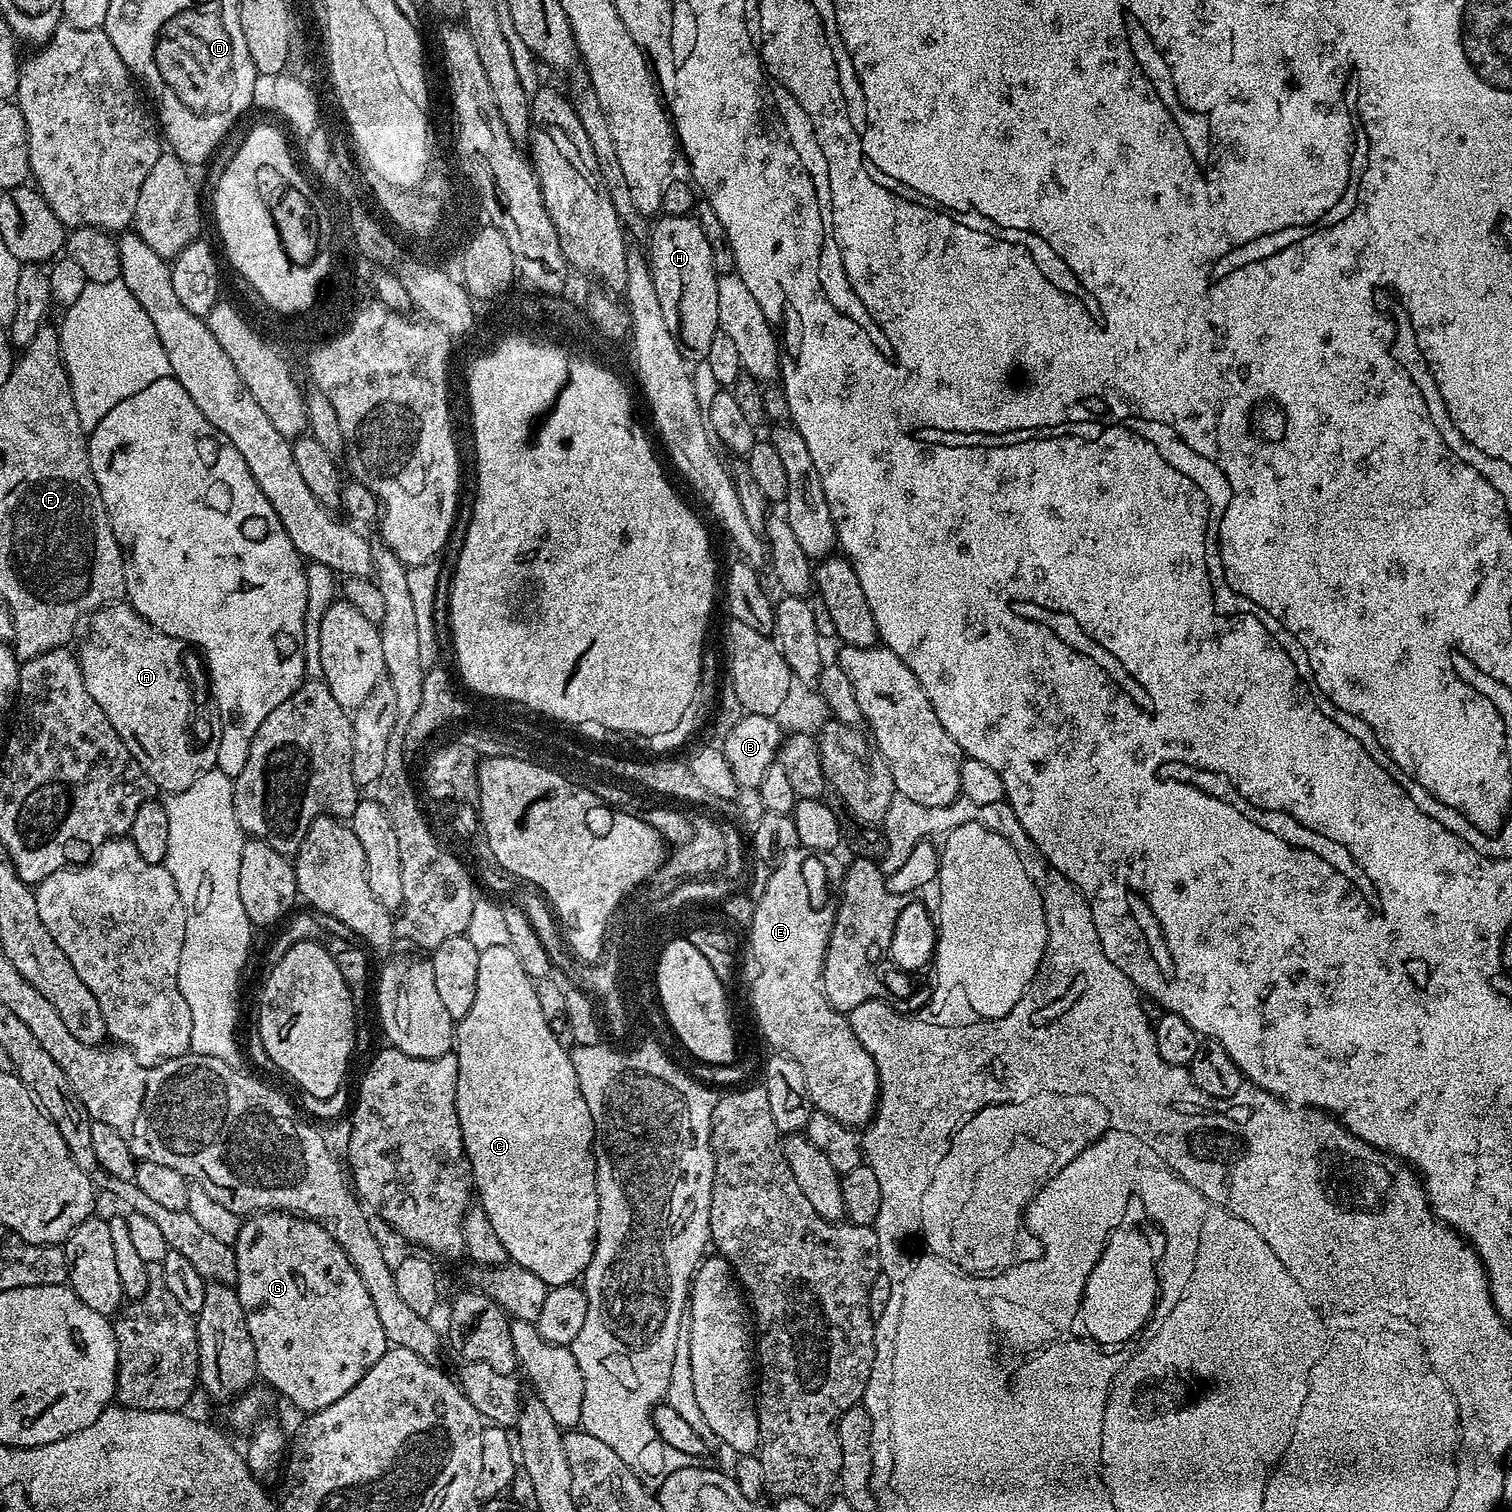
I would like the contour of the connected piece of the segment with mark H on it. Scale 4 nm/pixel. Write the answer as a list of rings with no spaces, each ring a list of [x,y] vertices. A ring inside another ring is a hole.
[[[661,215],[651,225],[648,246],[646,252],[650,257],[654,284],[660,284],[660,288],[684,288],[684,304],[680,304],[680,324],[684,324],[684,341],[680,346],[688,344],[688,358],[708,357],[710,342],[714,339],[714,334],[720,331],[718,322],[720,276],[710,254],[710,242],[706,242],[706,234],[702,234],[702,226],[696,221],[695,215]]]

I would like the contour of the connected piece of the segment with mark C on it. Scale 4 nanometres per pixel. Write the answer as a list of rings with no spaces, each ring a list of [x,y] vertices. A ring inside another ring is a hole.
[[[491,946],[480,950],[474,1006],[470,1006],[470,1014],[466,1014],[455,1025],[454,1051],[458,1058],[456,1113],[462,1130],[464,1149],[472,1167],[472,1183],[478,1193],[479,1207],[486,1210],[486,1218],[490,1218],[494,1231],[498,1233],[498,1239],[501,1240],[502,1246],[506,1246],[506,1254],[511,1263],[526,1266],[526,1270],[534,1270],[534,1274],[538,1274],[538,1278],[542,1278],[542,1282],[549,1288],[579,1281],[596,1249],[600,1201],[596,1189],[596,1153],[592,1150],[596,1135],[590,1118],[590,1106],[586,1106],[586,1098],[582,1098],[569,1049],[561,1044],[560,1038],[554,1035],[550,1026],[546,1026],[546,1018],[542,1018],[542,1006],[538,1006],[536,984],[526,974],[526,970],[522,970],[522,962],[518,962],[518,954],[514,954],[511,946]]]

